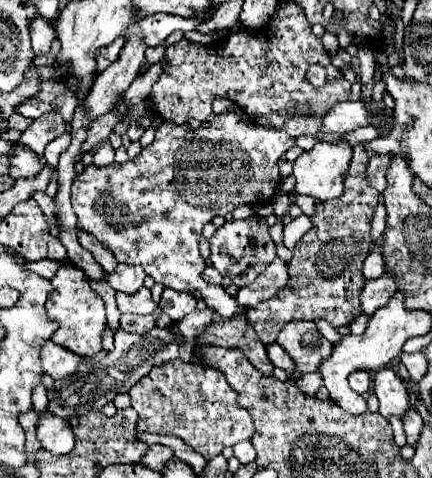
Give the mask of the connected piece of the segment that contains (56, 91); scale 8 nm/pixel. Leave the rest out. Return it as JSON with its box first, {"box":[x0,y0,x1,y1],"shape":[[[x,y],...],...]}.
{"box":[17,78,79,120],"shape":[[[75,78],[65,80],[65,82],[55,82],[55,80],[43,80],[41,92],[35,98],[29,98],[17,112],[19,114],[27,114],[31,118],[39,118],[41,114],[49,112],[49,110],[61,110],[65,120],[73,118],[73,110],[79,104],[77,98],[77,88],[79,82],[75,82]]]}

